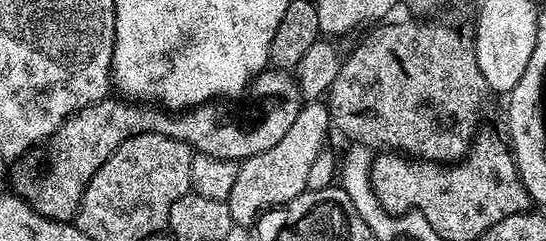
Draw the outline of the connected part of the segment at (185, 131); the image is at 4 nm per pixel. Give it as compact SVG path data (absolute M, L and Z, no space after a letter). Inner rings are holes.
M265 70L260 73L258 77L258 84L261 84L264 88L276 88L276 100L264 100L261 104L252 104L249 108L240 108L236 113L231 116L226 109L223 108L223 103L220 102L209 102L207 104L197 104L194 108L189 108L187 110L165 110L163 107L157 106L152 102L137 102L135 100L129 100L127 98L105 98L94 102L90 106L86 106L81 112L76 113L75 116L69 116L68 119L62 122L62 126L57 129L56 132L53 132L50 137L50 143L52 145L48 148L48 165L44 168L44 173L41 174L40 180L36 180L28 188L28 194L26 193L26 200L28 204L31 205L33 211L37 212L38 215L45 216L46 219L55 220L55 221L65 221L72 222L75 221L76 211L80 209L80 203L82 202L82 194L86 190L86 186L90 182L90 178L94 178L94 174L102 167L106 161L111 158L114 154L114 150L118 146L122 146L122 142L126 142L130 138L135 136L141 136L147 132L153 132L154 134L162 134L163 136L169 136L174 138L178 142L186 142L191 146L201 156L213 156L214 158L222 158L223 160L235 160L237 162L243 162L249 160L254 154L262 154L262 150L270 150L270 146L275 146L277 142L280 141L286 135L286 130L290 130L290 126L294 126L294 118L298 118L302 107L302 97L300 94L300 89L296 82L295 75L289 74L284 70Z

